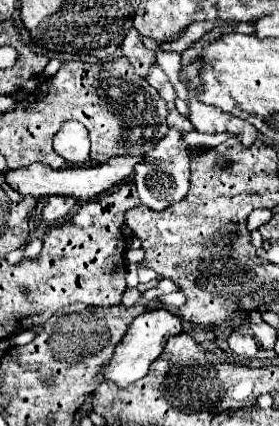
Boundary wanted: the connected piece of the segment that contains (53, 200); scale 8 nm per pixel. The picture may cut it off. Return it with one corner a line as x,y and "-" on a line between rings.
51,196
43,208
43,220
47,224
53,224
67,216
75,204
77,200
73,196

